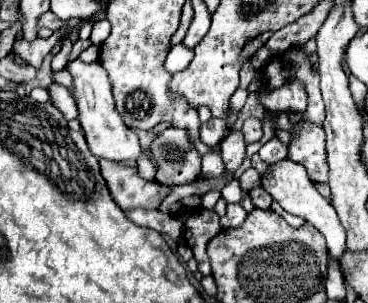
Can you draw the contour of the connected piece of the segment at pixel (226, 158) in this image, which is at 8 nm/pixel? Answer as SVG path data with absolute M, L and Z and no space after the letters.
M231 130L229 136L221 142L221 160L225 164L225 174L231 176L245 158L245 140L239 130Z

